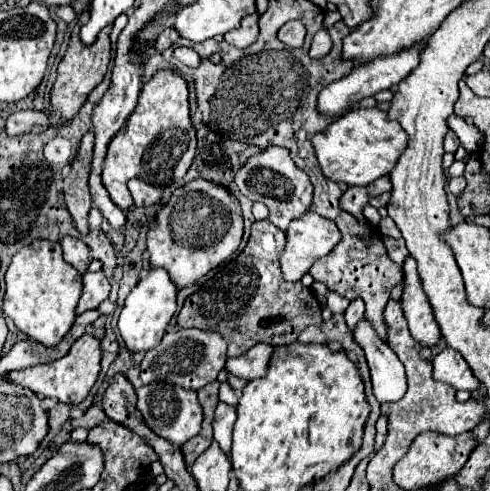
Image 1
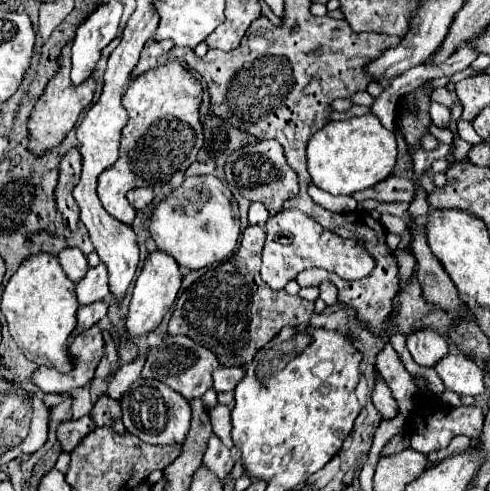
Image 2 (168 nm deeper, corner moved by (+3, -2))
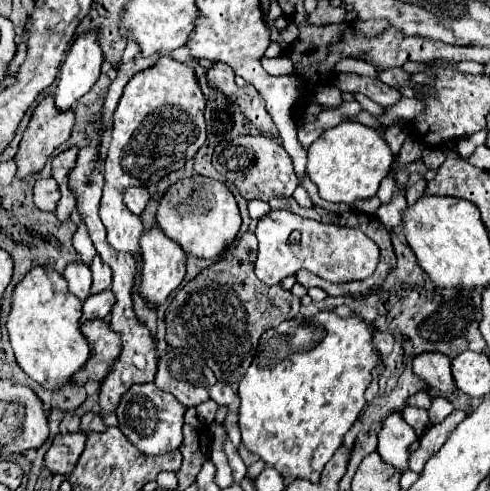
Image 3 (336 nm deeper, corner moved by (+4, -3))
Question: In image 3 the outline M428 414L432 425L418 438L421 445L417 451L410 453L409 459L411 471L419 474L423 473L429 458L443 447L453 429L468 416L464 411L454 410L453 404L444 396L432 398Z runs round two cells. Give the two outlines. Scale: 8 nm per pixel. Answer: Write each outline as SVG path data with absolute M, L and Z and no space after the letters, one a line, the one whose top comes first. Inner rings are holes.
M444 396L432 398L431 408L428 410L429 420L432 421L432 424L440 423L440 421L445 420L447 415L453 413L453 410L453 404L447 398L444 398Z
M453 410L445 417L445 420L440 423L432 424L427 432L418 438L420 441L420 447L417 451L410 453L410 469L415 473L423 473L425 464L429 461L431 456L435 455L441 447L443 447L445 441L449 438L449 434L453 429L459 425L468 414L461 410Z

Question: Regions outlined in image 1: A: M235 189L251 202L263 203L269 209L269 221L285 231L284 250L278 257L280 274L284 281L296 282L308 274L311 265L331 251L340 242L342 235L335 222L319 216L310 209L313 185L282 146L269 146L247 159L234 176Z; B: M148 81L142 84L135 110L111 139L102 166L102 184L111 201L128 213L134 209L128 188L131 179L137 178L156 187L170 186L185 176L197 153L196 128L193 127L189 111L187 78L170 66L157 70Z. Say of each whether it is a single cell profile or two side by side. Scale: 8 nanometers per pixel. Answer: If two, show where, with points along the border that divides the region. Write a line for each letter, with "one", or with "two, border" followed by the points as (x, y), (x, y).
A: two, border (309, 209), (295, 217), (288, 224), (285, 231)
B: one

